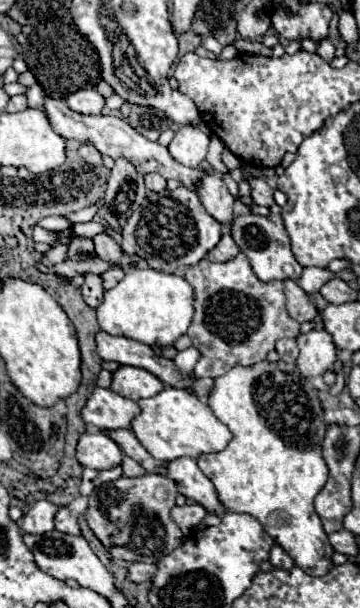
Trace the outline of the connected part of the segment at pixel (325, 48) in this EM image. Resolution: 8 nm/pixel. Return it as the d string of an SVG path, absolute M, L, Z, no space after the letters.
M331 38L319 40L319 42L317 42L317 54L319 54L323 60L331 62L331 60L335 58L335 42L333 42Z

